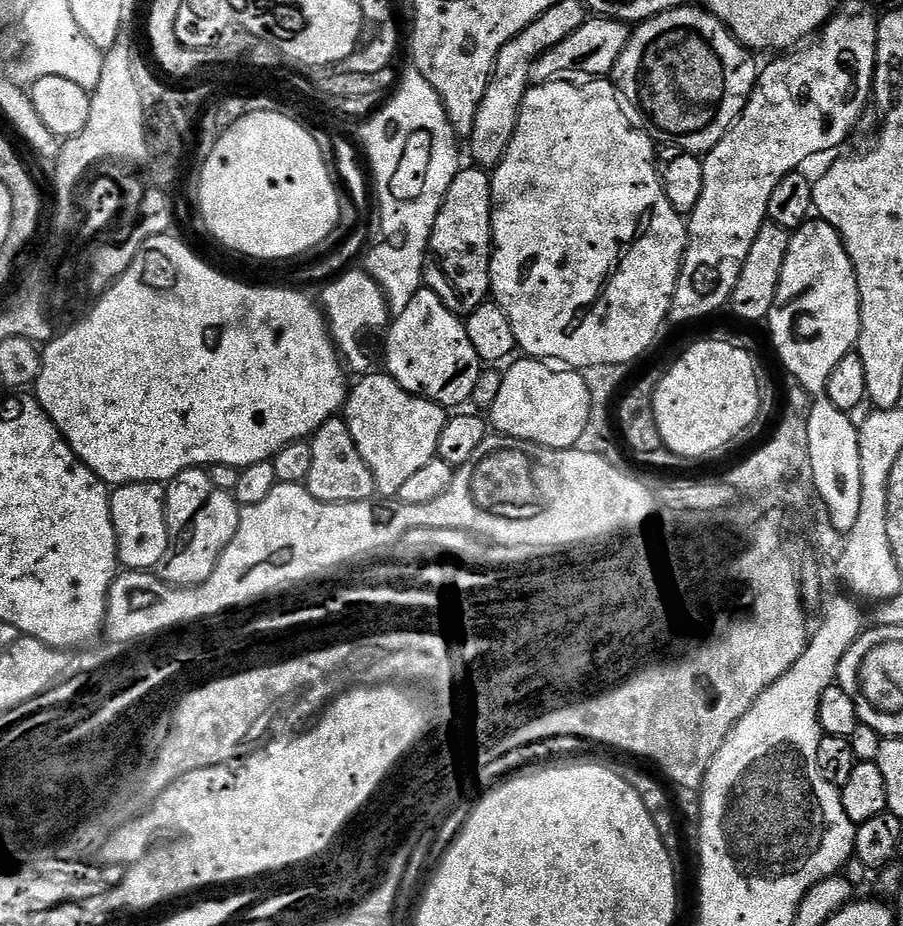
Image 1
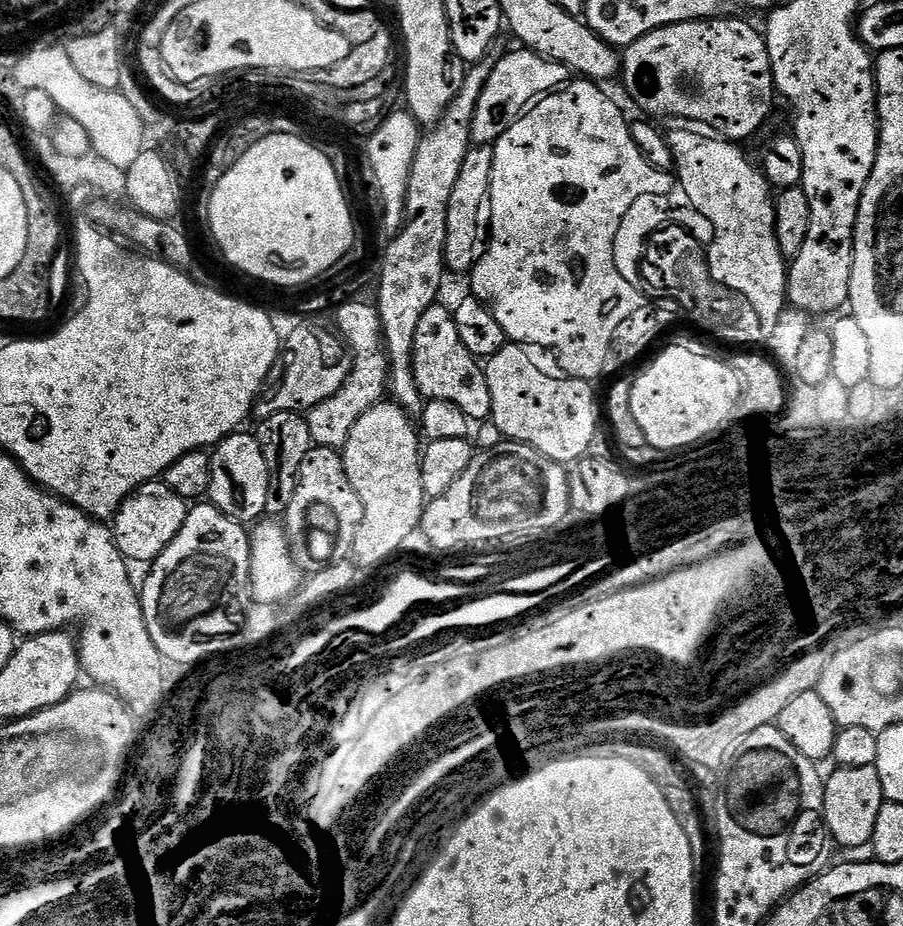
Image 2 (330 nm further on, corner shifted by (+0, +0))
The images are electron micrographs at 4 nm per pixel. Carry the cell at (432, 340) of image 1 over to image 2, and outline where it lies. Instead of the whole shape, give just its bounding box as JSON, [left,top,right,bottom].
[412,302,492,422]

